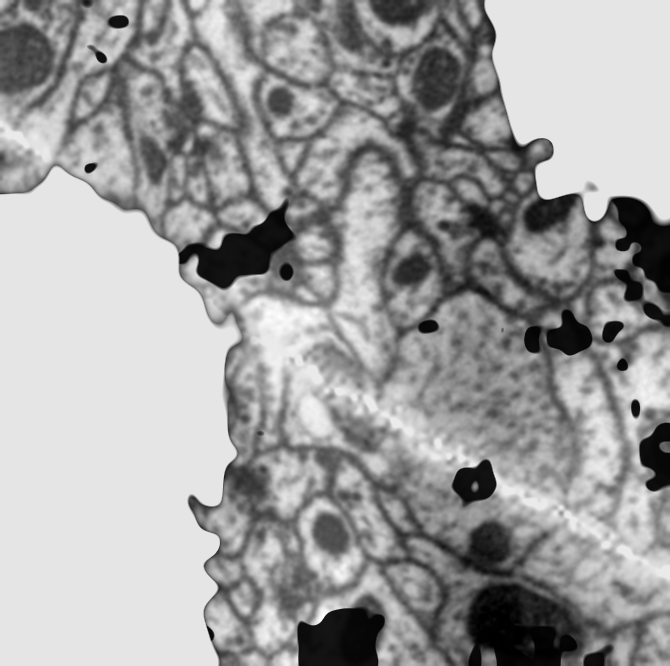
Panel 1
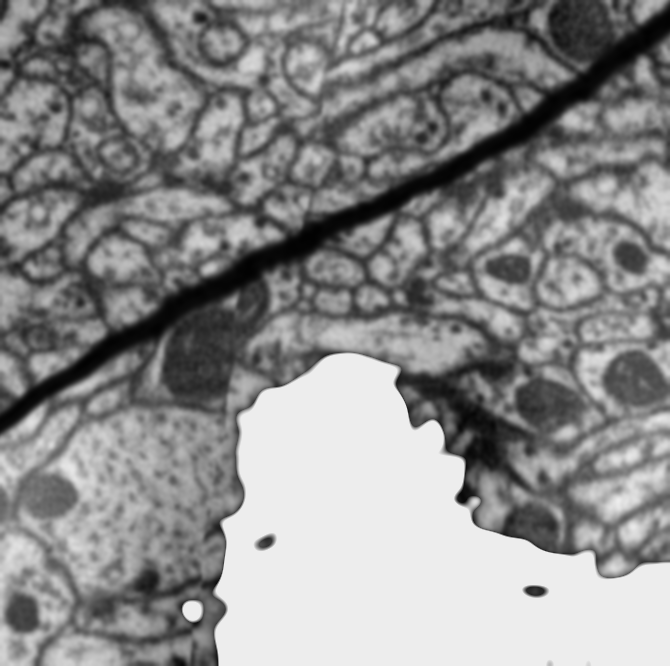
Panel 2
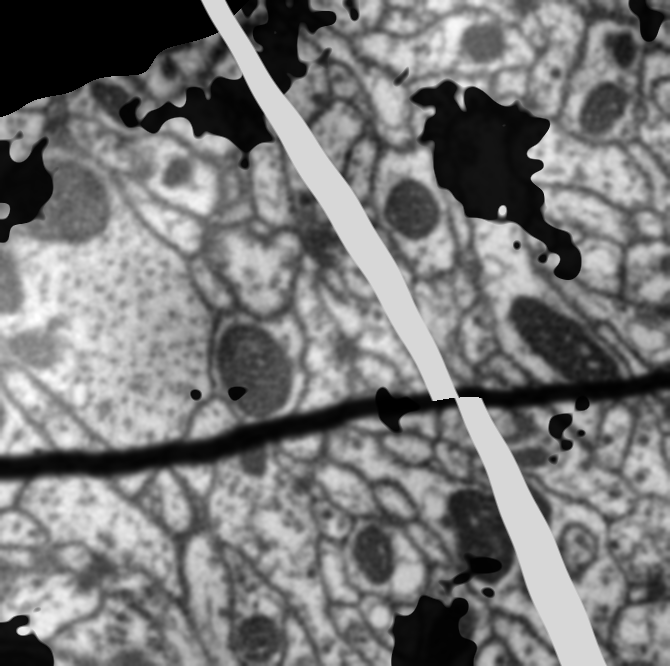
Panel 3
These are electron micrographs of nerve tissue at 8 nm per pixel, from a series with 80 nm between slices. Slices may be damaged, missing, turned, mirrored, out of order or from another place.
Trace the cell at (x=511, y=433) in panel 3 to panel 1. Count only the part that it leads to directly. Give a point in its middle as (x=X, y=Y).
(x=185, y=226)

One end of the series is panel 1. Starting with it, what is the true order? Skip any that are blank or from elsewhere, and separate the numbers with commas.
1, 2, 3

